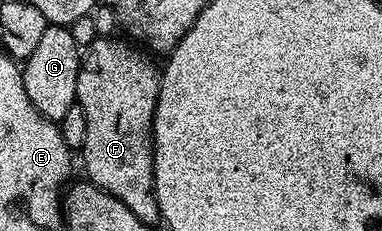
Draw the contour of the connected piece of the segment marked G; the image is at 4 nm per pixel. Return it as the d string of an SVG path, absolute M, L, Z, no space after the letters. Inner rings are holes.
M49 25L40 38L39 45L24 60L21 76L27 89L27 97L43 117L60 121L67 115L67 109L75 106L77 101L77 82L81 68L82 52L77 51L77 39L69 27Z

